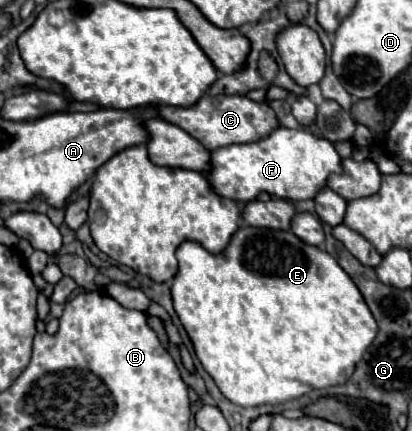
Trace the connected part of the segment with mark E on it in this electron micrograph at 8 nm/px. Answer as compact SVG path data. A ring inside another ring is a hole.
M242 226L234 232L230 244L226 246L226 250L222 254L212 254L208 250L204 250L204 246L200 246L198 242L186 240L176 248L176 258L178 258L178 272L172 280L172 302L174 302L174 310L194 346L194 352L200 360L200 364L204 366L204 370L214 378L216 386L220 388L220 392L234 404L238 406L260 406L260 404L280 404L292 398L298 398L302 394L306 394L312 388L324 388L324 386L332 386L332 384L344 384L352 372L354 372L354 364L364 356L366 348L370 346L370 342L374 340L378 328L376 328L376 320L372 316L372 312L368 310L368 306L364 304L364 298L360 296L360 290L356 288L356 284L352 282L352 278L344 272L344 268L340 268L340 264L336 264L336 260L324 252L318 246L308 246L306 242L302 242L298 236L294 236L292 232L280 232L280 230L268 230L268 228L252 228L252 226Z

